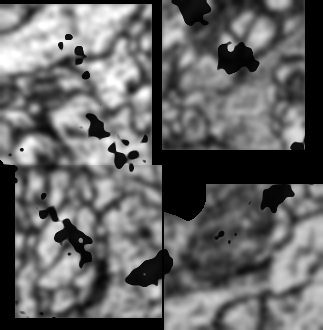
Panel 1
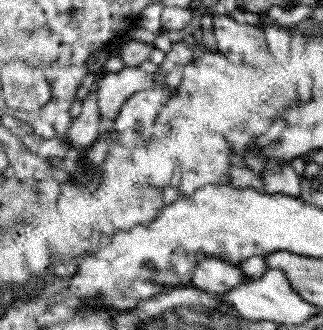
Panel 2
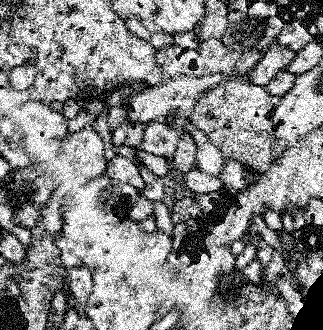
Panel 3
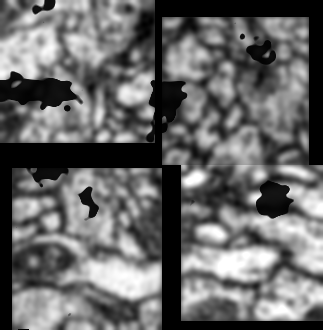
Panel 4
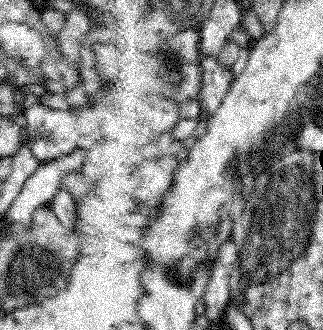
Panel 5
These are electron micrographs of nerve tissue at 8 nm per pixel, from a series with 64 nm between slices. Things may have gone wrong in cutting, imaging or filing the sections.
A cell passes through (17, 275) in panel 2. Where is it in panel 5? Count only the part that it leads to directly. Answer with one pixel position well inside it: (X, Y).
(229, 55)

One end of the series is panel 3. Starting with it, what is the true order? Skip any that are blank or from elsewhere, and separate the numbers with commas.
3, 4, 1, 2, 5

